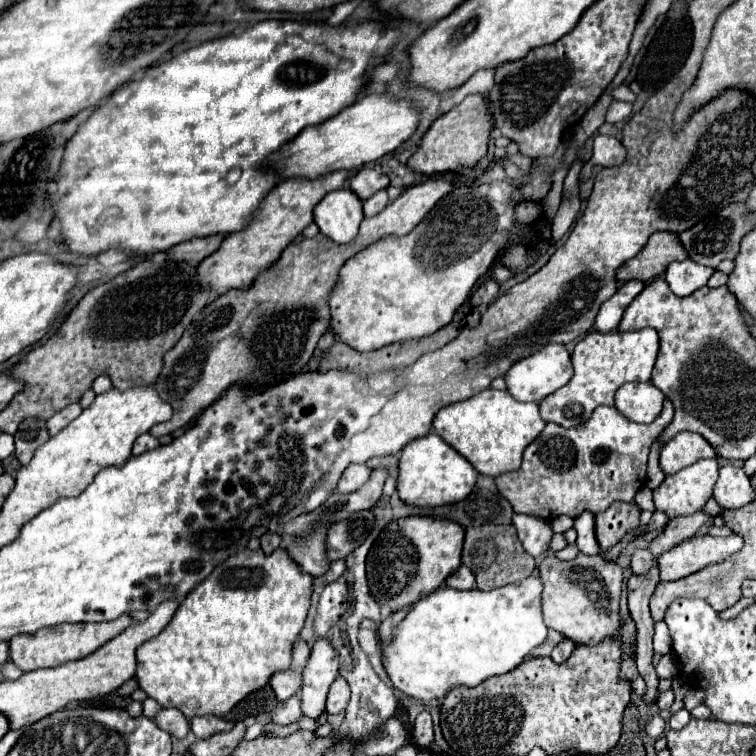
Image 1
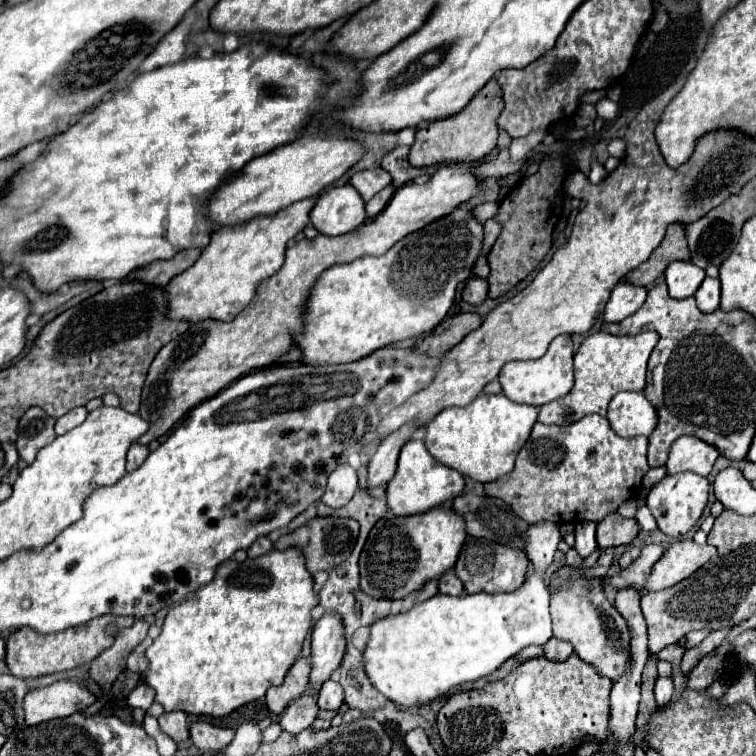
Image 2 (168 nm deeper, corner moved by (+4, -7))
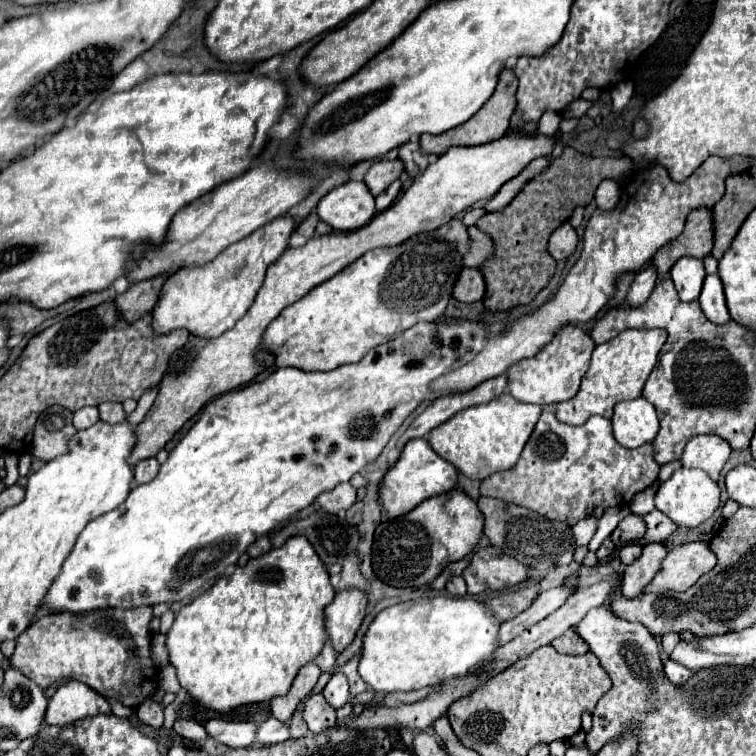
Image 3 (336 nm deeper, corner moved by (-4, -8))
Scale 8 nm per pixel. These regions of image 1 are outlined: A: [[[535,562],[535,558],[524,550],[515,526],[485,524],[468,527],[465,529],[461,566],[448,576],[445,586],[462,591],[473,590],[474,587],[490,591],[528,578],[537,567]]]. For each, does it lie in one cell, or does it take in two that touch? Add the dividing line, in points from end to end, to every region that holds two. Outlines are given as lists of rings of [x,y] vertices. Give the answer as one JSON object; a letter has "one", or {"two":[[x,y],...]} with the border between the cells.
{"A":{"two":[[461,565],[466,565],[471,570],[475,586]]}}

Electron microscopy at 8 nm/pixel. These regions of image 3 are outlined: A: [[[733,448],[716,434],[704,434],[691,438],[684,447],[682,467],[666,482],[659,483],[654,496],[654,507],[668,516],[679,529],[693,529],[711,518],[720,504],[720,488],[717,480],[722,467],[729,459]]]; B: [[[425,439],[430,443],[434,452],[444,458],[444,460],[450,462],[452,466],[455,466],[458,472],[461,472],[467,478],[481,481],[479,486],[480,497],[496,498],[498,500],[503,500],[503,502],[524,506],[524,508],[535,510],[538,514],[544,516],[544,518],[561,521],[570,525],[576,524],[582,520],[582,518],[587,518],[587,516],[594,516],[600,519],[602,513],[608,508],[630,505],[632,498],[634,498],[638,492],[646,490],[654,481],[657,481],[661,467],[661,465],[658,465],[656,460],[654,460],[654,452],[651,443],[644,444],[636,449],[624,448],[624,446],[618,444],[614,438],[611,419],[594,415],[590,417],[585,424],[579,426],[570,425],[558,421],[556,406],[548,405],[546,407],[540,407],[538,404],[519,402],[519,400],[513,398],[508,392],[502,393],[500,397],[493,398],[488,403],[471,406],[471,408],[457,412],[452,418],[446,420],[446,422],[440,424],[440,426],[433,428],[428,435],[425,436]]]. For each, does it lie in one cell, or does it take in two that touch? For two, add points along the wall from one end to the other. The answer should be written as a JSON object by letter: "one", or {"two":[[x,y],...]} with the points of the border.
{"A":{"two":[[683,467],[703,469],[715,481]]},"B":{"two":[[543,407],[529,438],[515,462],[509,468],[493,473],[481,481]]}}

